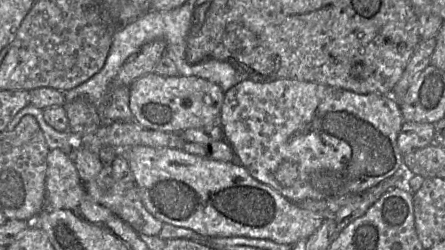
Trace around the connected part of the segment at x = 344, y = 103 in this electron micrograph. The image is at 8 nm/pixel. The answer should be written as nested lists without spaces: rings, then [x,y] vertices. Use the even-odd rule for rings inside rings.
[[[244,79],[225,91],[224,102],[220,115],[225,140],[232,146],[238,162],[258,181],[269,185],[294,203],[305,200],[323,200],[346,195],[356,195],[378,185],[382,181],[399,176],[403,171],[403,154],[398,148],[397,138],[404,124],[404,118],[398,101],[386,94],[357,94],[342,88],[336,88],[309,81],[296,79],[278,79],[271,82]]]

